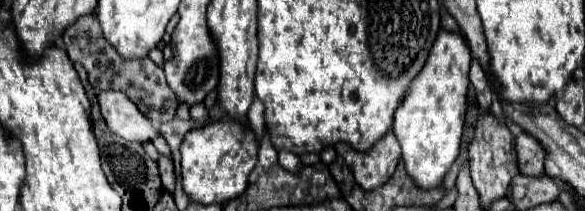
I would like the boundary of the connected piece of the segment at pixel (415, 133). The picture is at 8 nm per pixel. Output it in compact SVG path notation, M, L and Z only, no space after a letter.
M441 28L429 52L425 68L415 76L409 92L395 112L393 132L403 148L403 162L409 176L423 188L435 188L443 182L447 170L455 162L461 144L461 132L467 112L471 50L457 32Z

